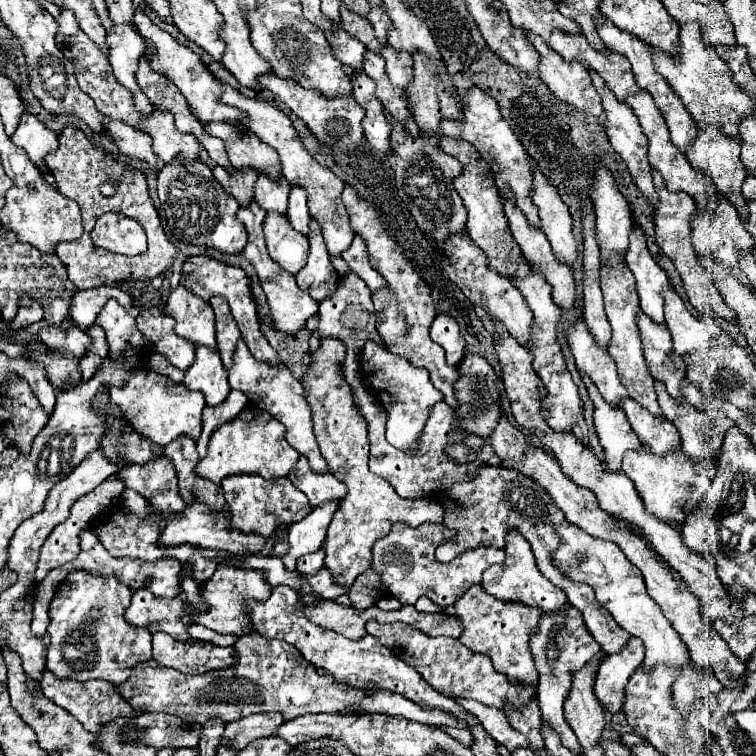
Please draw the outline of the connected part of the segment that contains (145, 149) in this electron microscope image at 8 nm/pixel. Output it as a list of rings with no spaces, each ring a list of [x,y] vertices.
[[[111,120],[107,124],[107,130],[113,136],[115,144],[119,146],[121,156],[141,158],[141,160],[149,162],[151,166],[157,166],[159,158],[153,154],[147,134],[141,134],[139,130],[133,130],[133,126],[129,126],[125,122],[119,122],[119,120]]]

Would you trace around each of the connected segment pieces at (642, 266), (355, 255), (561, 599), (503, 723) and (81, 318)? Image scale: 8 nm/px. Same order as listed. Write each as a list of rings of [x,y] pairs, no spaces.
[[[633,224],[633,230],[629,234],[629,248],[625,252],[625,262],[635,276],[641,310],[649,318],[653,318],[653,322],[665,322],[661,290],[669,286],[669,280],[665,272],[659,268],[659,264],[653,260],[651,252],[647,250],[645,234],[637,224]]]
[[[355,234],[353,244],[345,250],[345,254],[341,254],[341,258],[349,264],[349,268],[351,268],[355,274],[359,274],[359,276],[367,282],[367,286],[371,288],[371,292],[373,292],[373,290],[379,290],[381,286],[385,286],[381,274],[377,274],[377,270],[373,270],[373,266],[369,264],[367,244],[365,244],[365,240],[363,240],[359,234]]]
[[[509,530],[505,536],[505,562],[491,566],[489,570],[485,570],[483,574],[483,582],[481,586],[495,598],[505,600],[505,602],[523,602],[527,606],[537,606],[543,612],[553,612],[553,610],[561,610],[561,606],[567,602],[563,590],[559,590],[557,586],[553,586],[537,568],[535,564],[535,556],[531,552],[529,542],[517,534],[517,530]]]
[[[455,698],[455,702],[461,704],[465,712],[469,712],[471,716],[475,716],[477,722],[493,736],[495,742],[507,746],[511,752],[517,750],[517,748],[521,748],[521,746],[523,746],[523,748],[529,746],[527,738],[525,738],[521,732],[513,730],[513,726],[509,724],[509,720],[507,720],[507,716],[505,716],[503,710],[493,708],[493,706],[485,706],[485,704],[475,702],[475,700]]]
[[[97,286],[93,290],[83,290],[77,292],[71,304],[71,318],[73,322],[81,322],[81,330],[87,330],[93,322],[95,316],[101,312],[101,308],[107,304],[107,300],[115,298],[123,308],[131,306],[131,296],[129,292],[117,288],[117,286]]]

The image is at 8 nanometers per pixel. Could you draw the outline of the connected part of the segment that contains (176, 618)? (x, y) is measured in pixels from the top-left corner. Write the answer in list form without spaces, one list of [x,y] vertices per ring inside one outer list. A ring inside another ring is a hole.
[[[133,590],[131,606],[125,610],[125,620],[135,626],[145,626],[153,632],[167,632],[177,640],[195,642],[187,634],[187,624],[181,622],[183,600],[177,598],[157,598],[151,590]]]

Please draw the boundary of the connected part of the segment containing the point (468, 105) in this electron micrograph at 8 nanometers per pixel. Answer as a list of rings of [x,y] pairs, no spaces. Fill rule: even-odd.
[[[469,88],[465,98],[463,98],[463,120],[443,120],[439,124],[441,134],[443,136],[453,136],[453,138],[463,138],[467,142],[471,142],[481,158],[485,162],[489,162],[493,174],[495,174],[495,182],[499,188],[513,188],[513,192],[517,194],[517,206],[521,208],[521,212],[527,216],[527,220],[533,226],[541,226],[541,220],[537,216],[537,208],[533,206],[529,192],[531,192],[531,164],[527,158],[525,148],[521,146],[519,138],[515,136],[515,132],[511,130],[511,126],[503,120],[499,106],[493,98],[489,98],[489,94],[485,94],[479,88]]]

